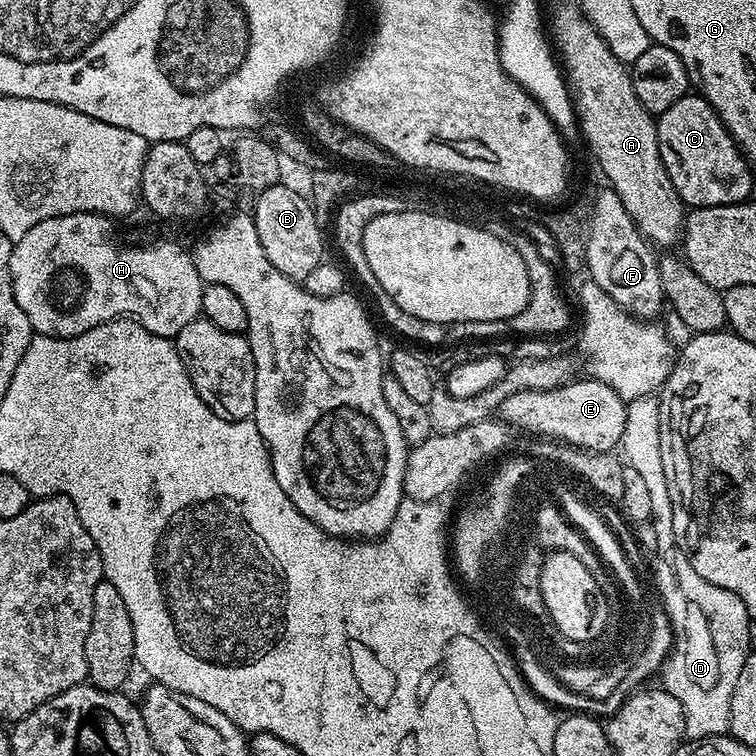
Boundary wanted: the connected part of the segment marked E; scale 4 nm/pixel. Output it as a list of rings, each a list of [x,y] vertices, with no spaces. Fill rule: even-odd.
[[[576,378],[554,390],[526,390],[512,394],[500,403],[498,416],[521,433],[550,436],[551,441],[563,442],[589,453],[611,453],[622,438],[627,409],[627,403],[605,382]]]

